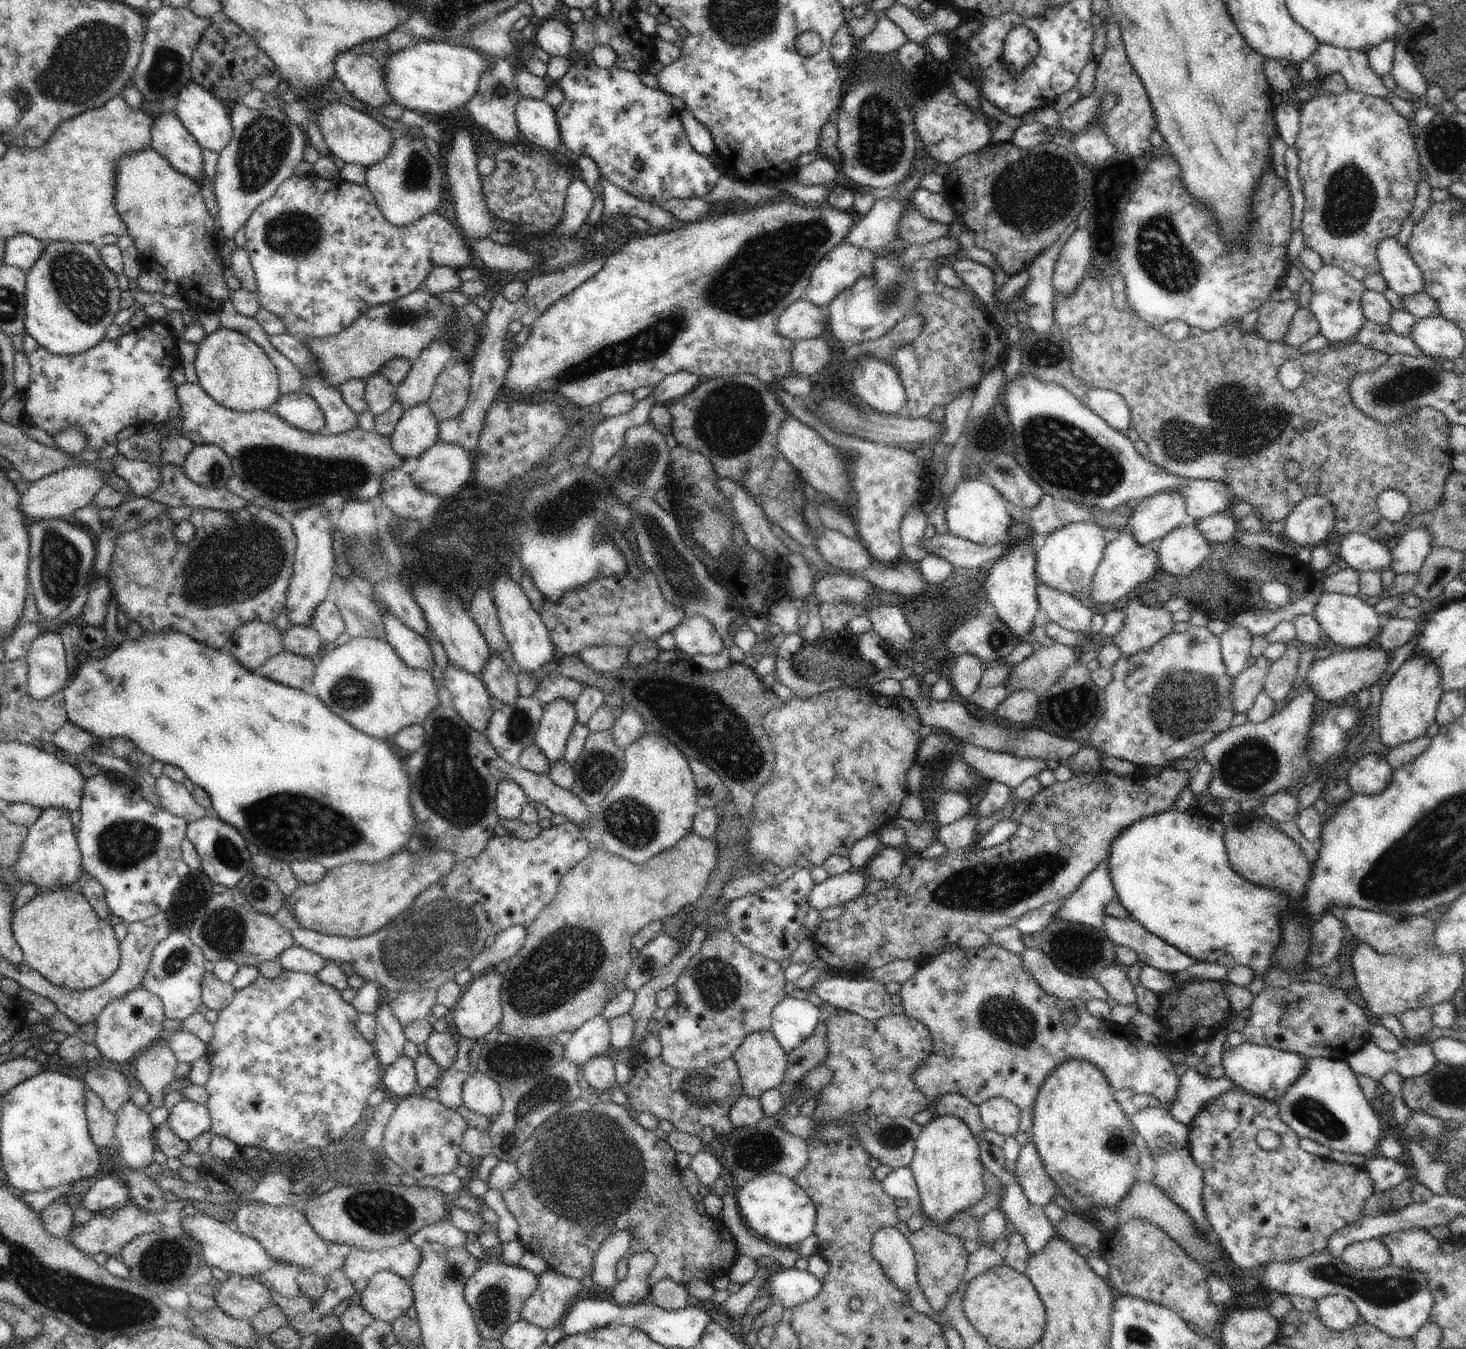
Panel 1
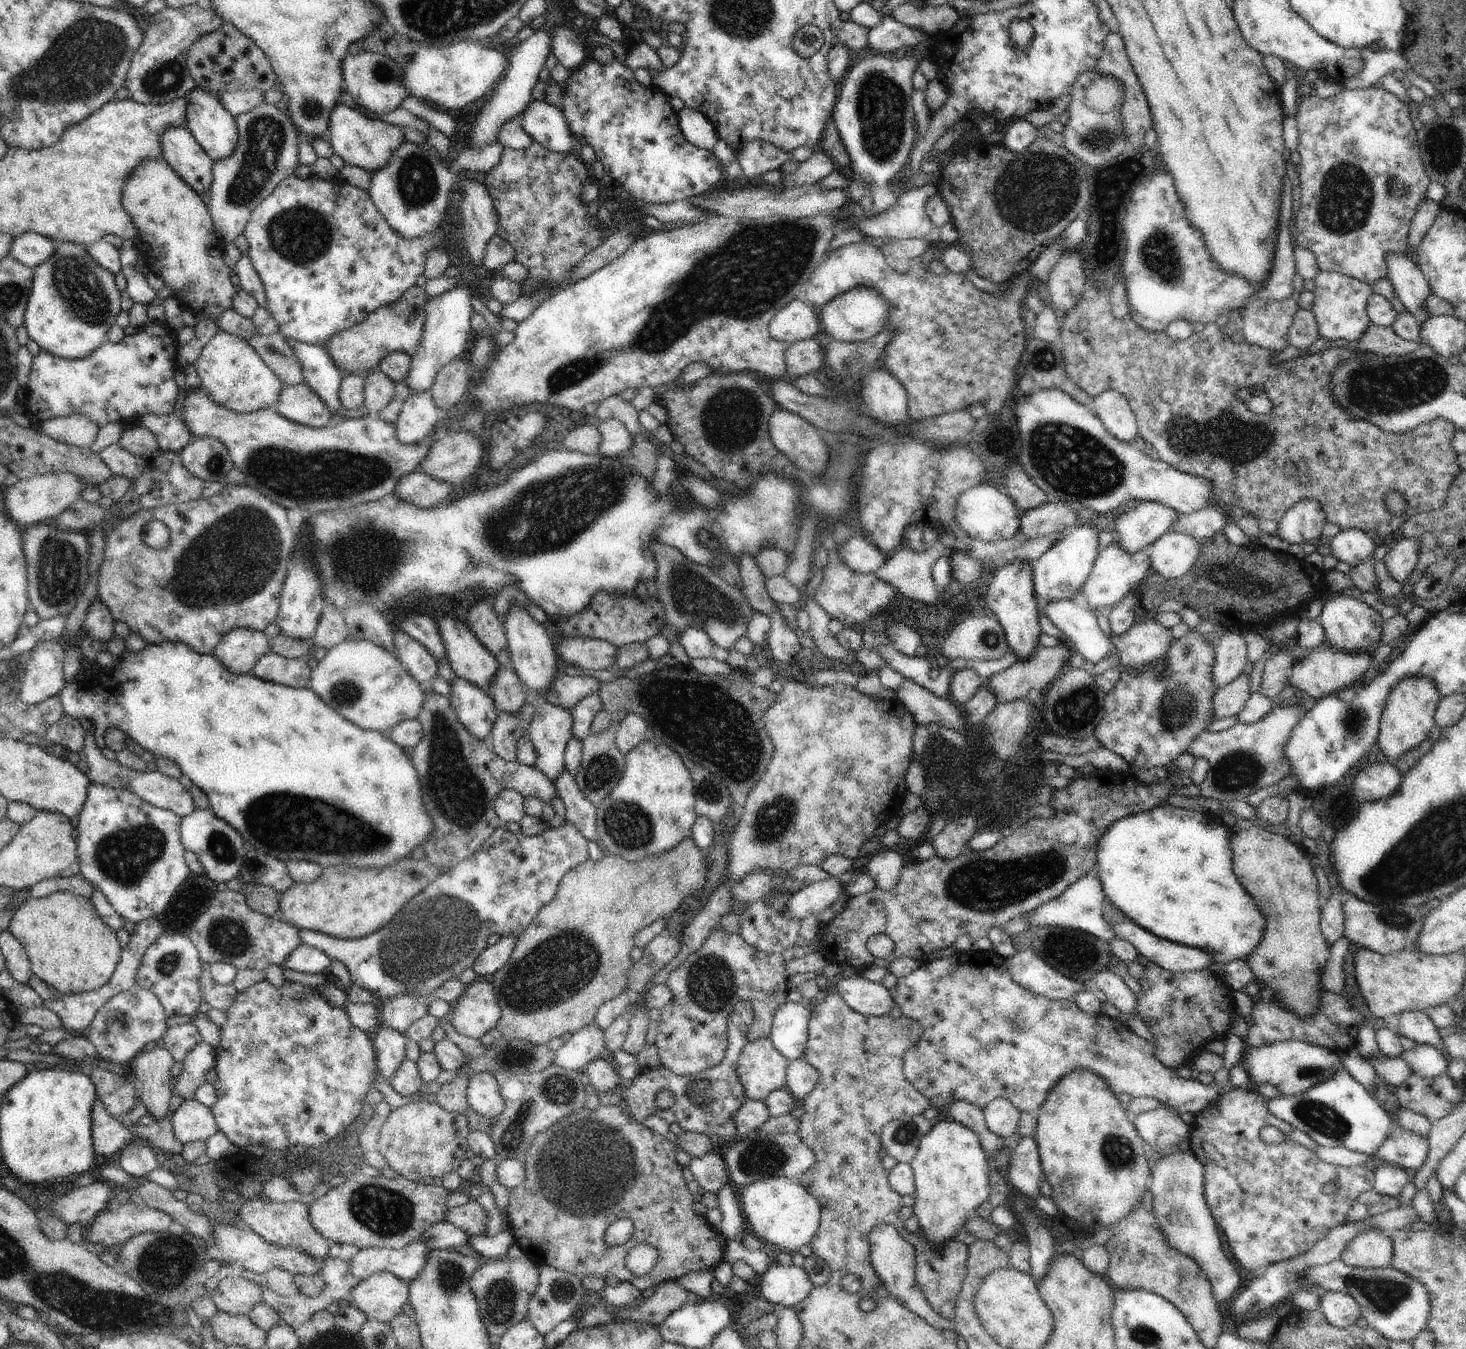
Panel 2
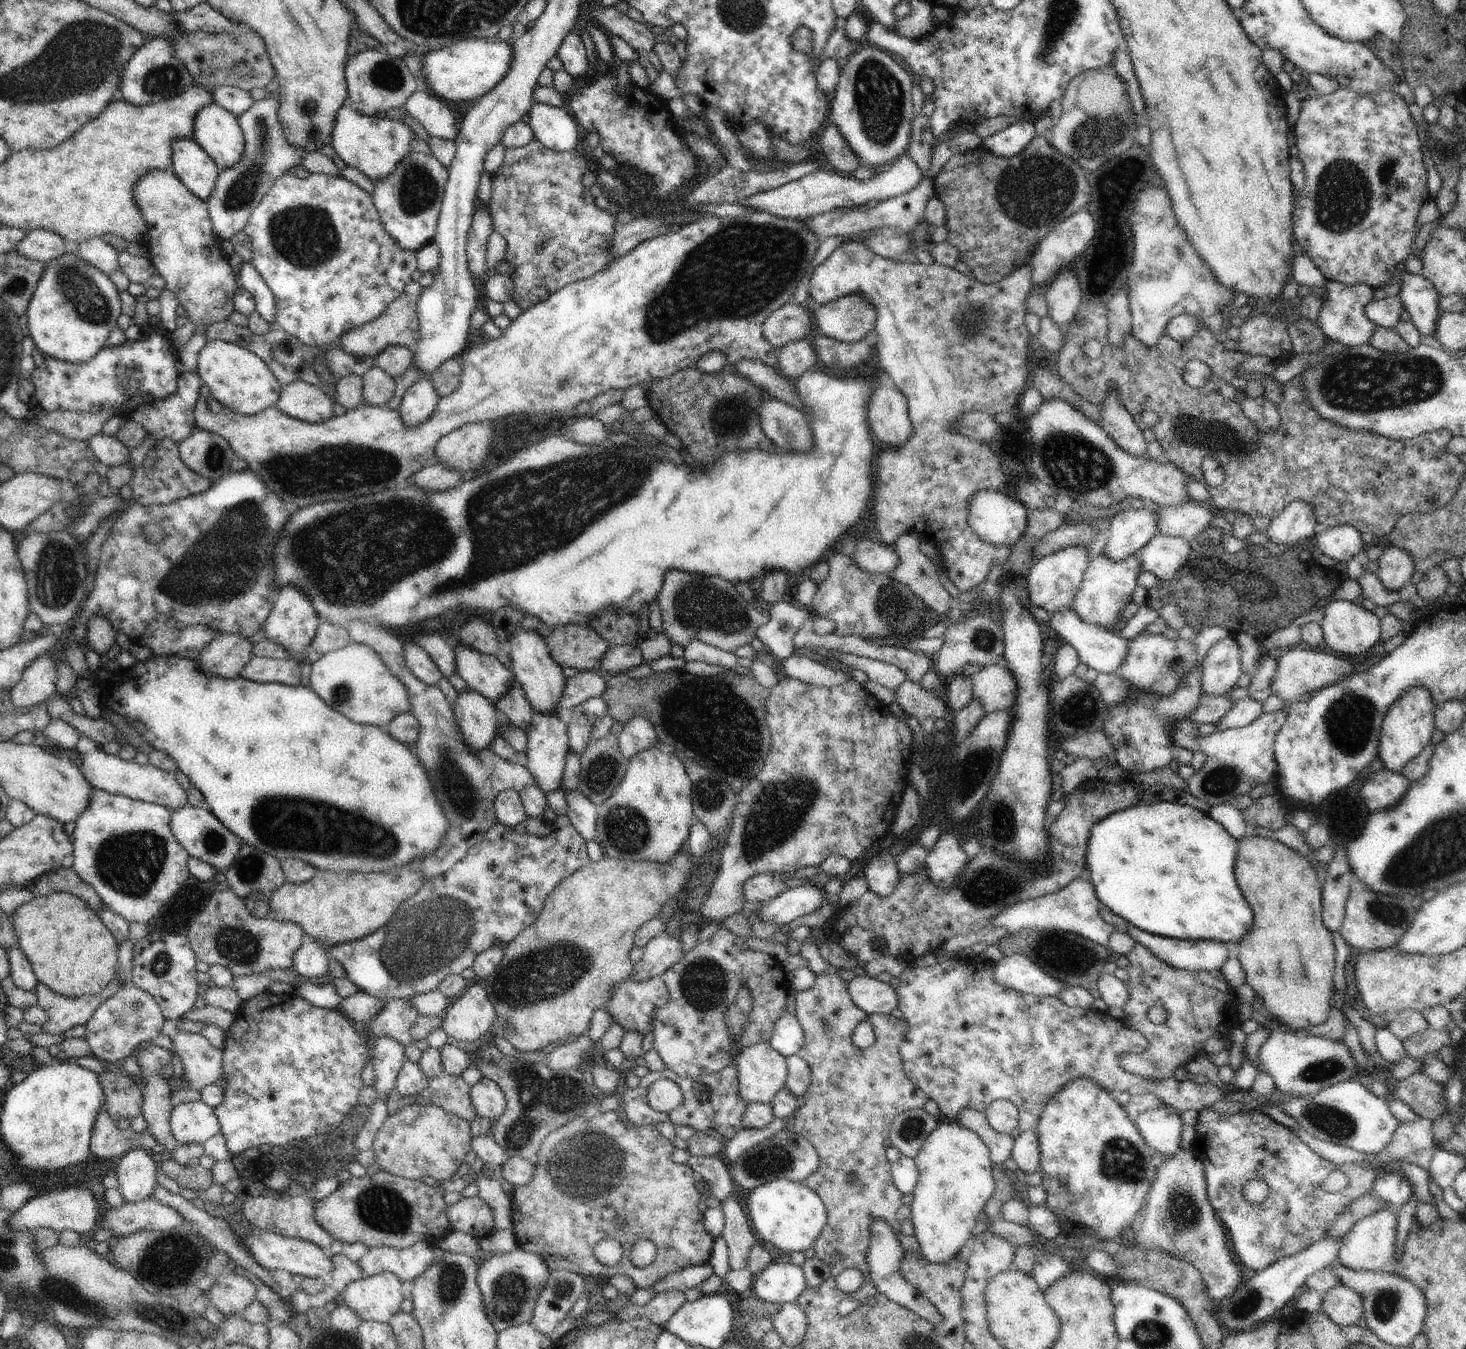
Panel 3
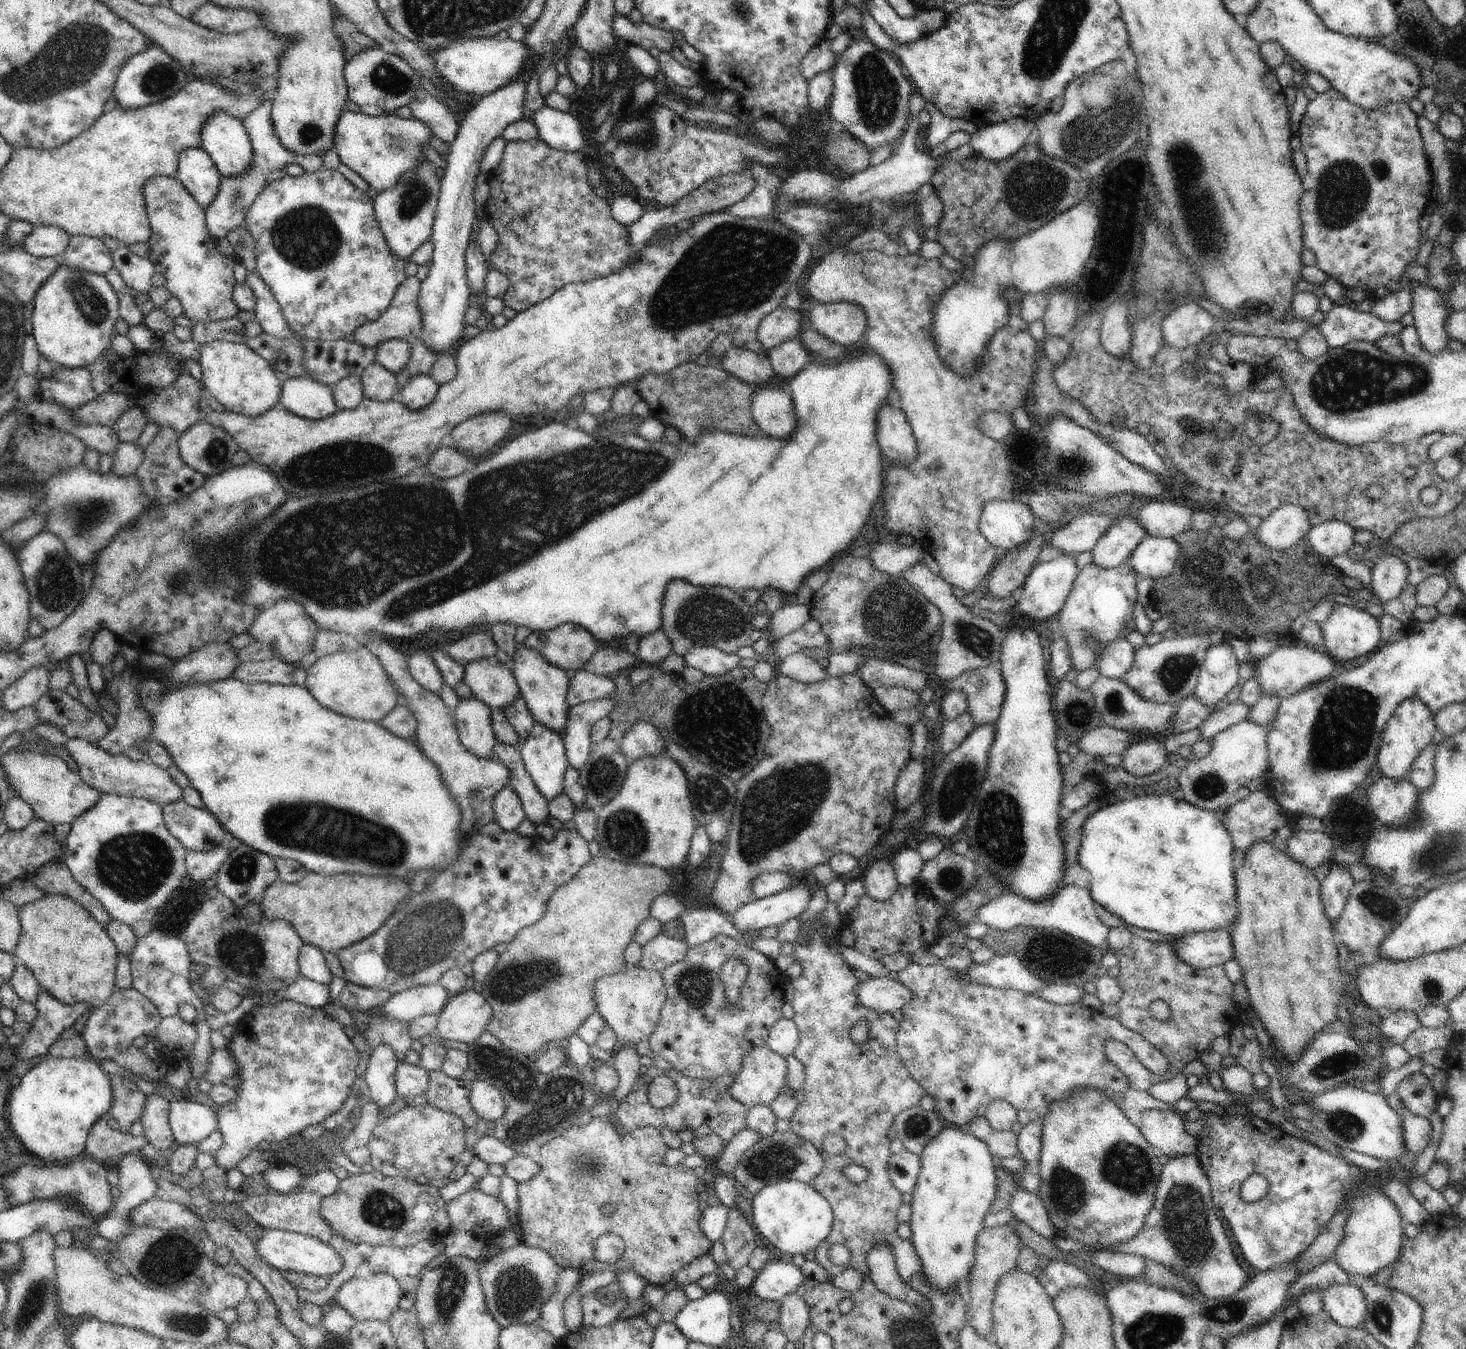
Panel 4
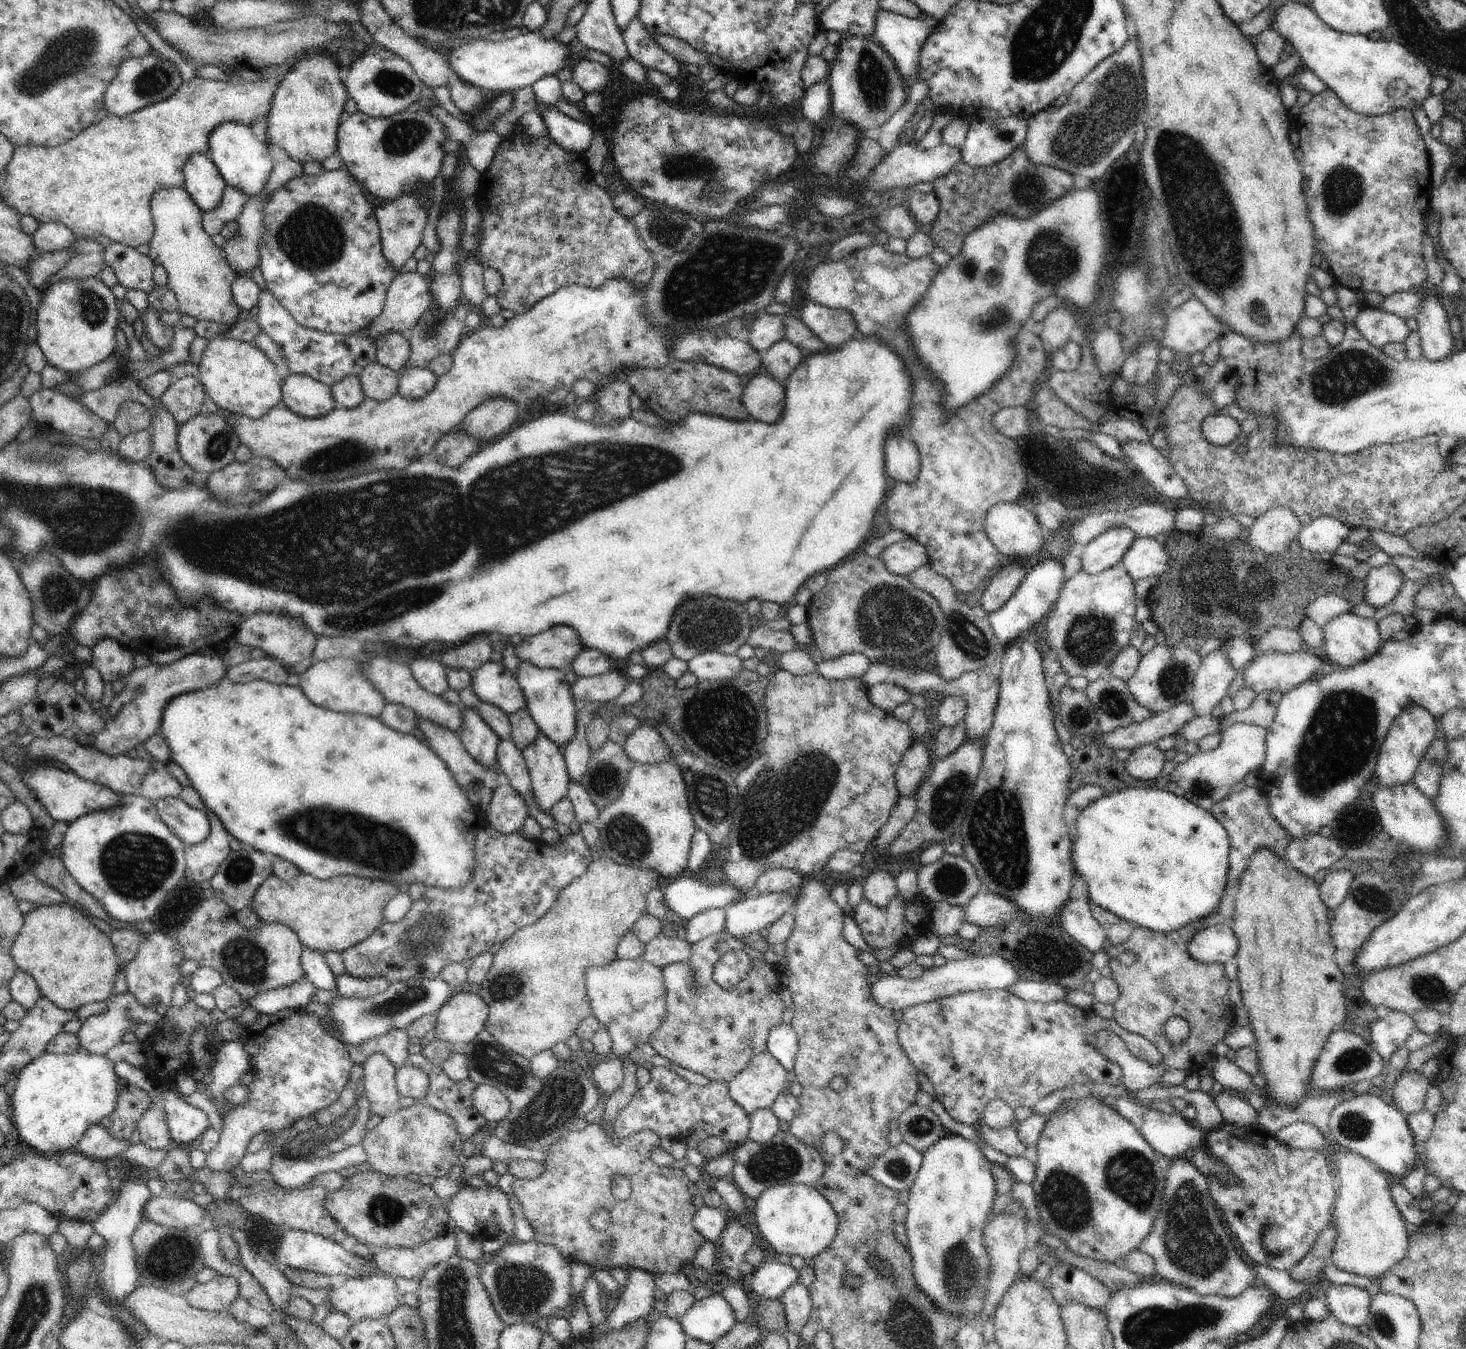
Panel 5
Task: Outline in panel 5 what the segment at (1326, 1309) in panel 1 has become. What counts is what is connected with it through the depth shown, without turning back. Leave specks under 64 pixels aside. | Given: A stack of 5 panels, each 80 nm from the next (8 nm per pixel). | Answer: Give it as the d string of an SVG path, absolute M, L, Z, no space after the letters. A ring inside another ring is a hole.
M1328 1285L1325 1292L1329 1312L1345 1325L1364 1329L1371 1298L1365 1288L1352 1285Z

